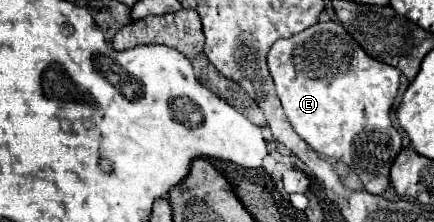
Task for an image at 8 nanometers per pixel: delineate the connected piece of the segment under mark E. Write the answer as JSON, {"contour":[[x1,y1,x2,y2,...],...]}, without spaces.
{"contour":[[318,22,288,40,278,40,268,52,268,72,294,130,322,158,344,162,358,174,370,194,382,196,390,188,392,160,402,150,402,136,390,120,390,110,400,90,400,70,370,58,338,22]]}

